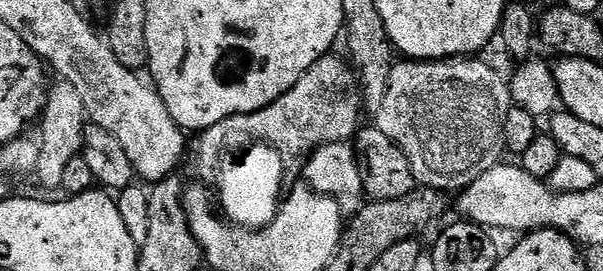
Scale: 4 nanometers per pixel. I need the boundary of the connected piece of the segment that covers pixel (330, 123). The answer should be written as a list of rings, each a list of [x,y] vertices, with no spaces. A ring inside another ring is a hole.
[[[336,54],[323,56],[319,62],[315,62],[315,66],[311,66],[311,70],[303,74],[303,78],[299,78],[294,88],[287,90],[287,94],[263,110],[232,116],[200,133],[199,141],[203,149],[212,153],[214,149],[220,149],[238,137],[261,141],[279,158],[277,185],[282,187],[295,184],[299,178],[298,170],[313,155],[315,148],[352,141],[362,123],[363,101],[357,73],[342,60]],[[301,144],[302,148],[297,148]]]

